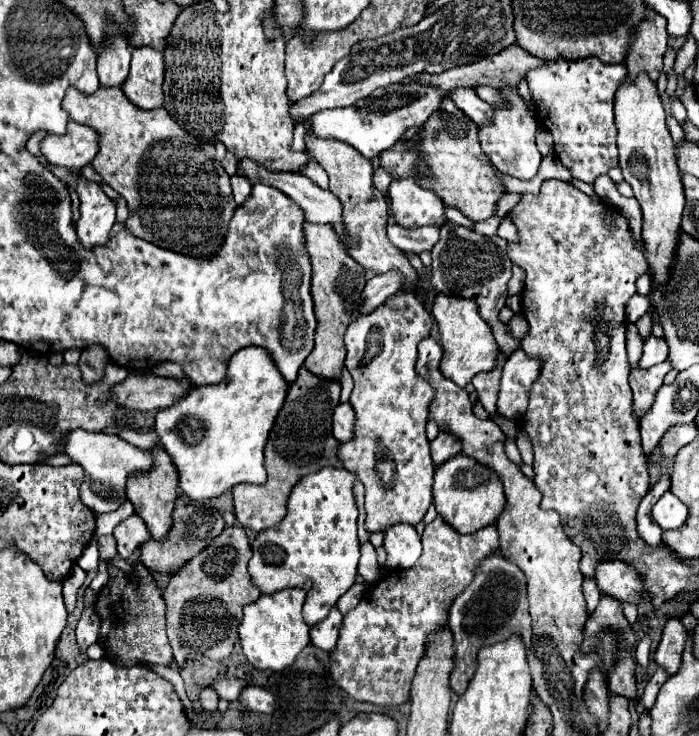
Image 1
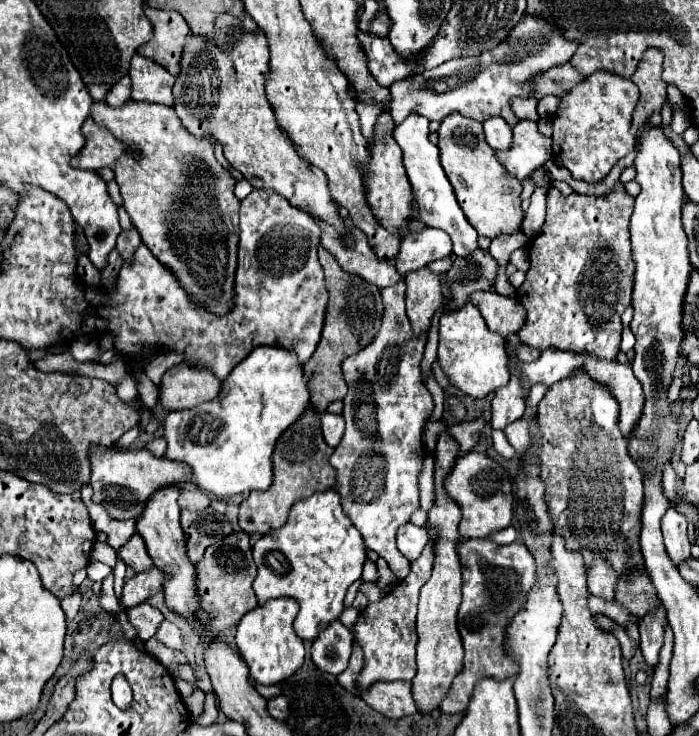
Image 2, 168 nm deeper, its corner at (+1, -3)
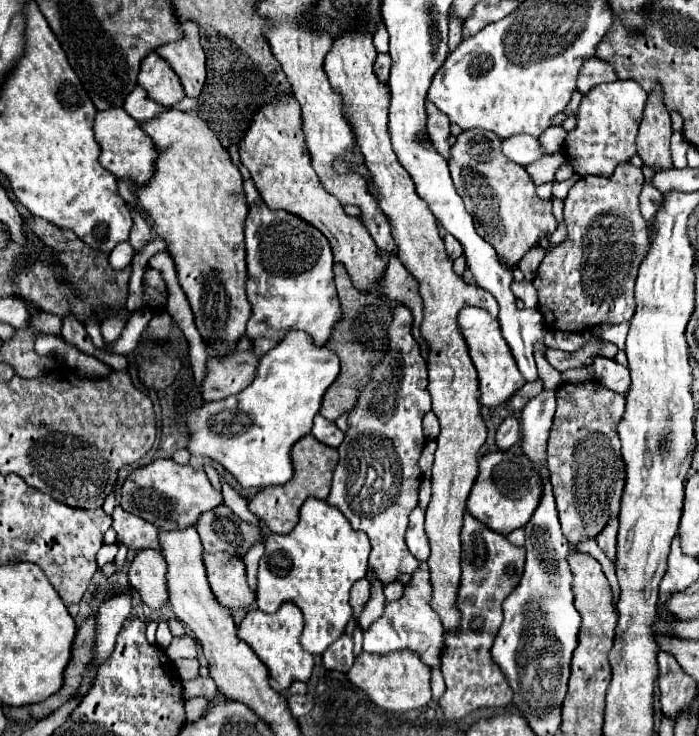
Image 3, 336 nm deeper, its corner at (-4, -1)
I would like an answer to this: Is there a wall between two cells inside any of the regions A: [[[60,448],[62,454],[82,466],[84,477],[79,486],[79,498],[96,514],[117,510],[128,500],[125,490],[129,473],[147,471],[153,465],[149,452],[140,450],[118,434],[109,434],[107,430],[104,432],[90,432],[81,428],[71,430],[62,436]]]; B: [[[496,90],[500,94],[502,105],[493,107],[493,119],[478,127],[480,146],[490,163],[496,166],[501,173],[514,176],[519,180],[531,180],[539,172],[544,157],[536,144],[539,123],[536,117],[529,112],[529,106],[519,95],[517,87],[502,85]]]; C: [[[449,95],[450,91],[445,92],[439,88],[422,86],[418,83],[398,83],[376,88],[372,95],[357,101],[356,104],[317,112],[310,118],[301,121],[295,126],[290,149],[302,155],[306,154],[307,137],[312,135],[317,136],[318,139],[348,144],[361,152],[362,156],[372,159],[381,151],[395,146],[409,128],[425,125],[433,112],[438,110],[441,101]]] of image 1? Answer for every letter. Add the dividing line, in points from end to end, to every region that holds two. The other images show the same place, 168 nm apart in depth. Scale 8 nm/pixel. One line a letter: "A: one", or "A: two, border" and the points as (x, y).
A: one
B: one
C: one

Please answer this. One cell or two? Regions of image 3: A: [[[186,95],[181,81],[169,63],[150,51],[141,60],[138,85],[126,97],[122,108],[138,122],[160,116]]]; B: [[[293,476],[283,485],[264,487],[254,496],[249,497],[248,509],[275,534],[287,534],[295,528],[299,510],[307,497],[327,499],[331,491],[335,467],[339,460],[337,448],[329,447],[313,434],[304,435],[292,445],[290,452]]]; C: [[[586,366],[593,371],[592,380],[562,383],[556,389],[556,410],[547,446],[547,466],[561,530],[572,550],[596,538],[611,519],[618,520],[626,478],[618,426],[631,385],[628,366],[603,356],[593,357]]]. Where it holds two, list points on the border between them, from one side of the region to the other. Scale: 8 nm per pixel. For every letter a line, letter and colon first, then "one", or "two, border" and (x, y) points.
A: two, border (138, 85), (153, 100), (165, 108)
B: one
C: two, border (592, 380), (596, 380), (607, 389), (625, 396)

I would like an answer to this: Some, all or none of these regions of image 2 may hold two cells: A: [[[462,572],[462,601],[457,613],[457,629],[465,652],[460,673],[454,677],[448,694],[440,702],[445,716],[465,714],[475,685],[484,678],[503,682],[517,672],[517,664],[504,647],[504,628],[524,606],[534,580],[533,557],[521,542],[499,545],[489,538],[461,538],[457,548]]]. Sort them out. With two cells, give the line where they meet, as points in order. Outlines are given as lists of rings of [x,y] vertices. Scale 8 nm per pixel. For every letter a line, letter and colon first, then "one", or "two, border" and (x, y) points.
A: one

